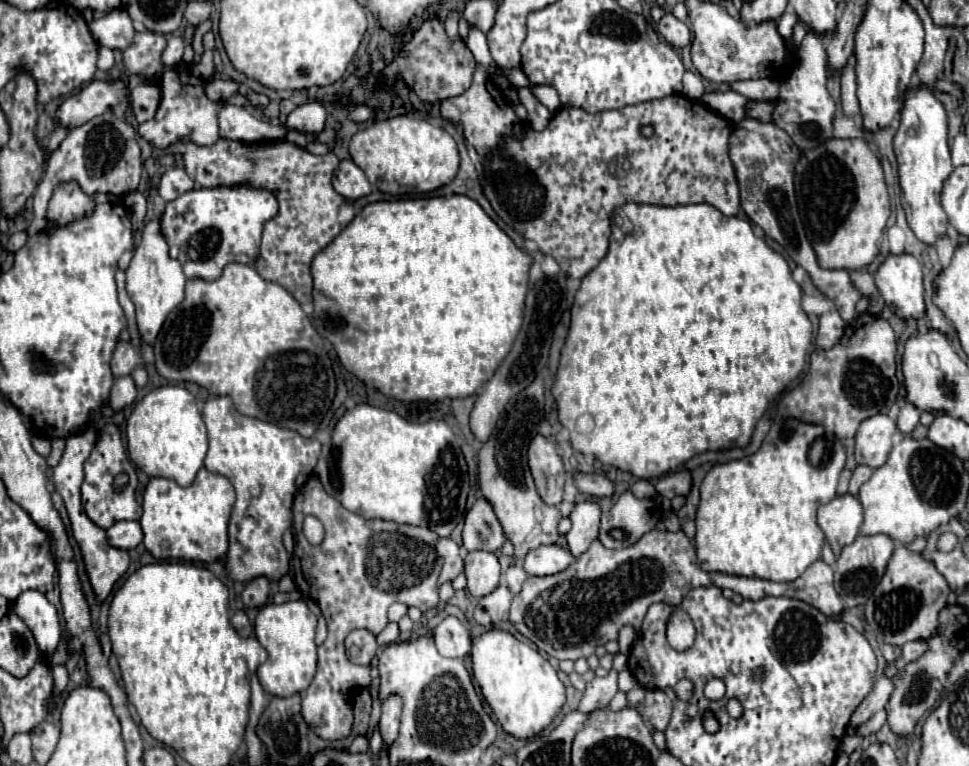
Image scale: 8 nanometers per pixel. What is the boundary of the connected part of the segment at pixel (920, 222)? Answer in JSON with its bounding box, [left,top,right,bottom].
[893,85,953,245]

